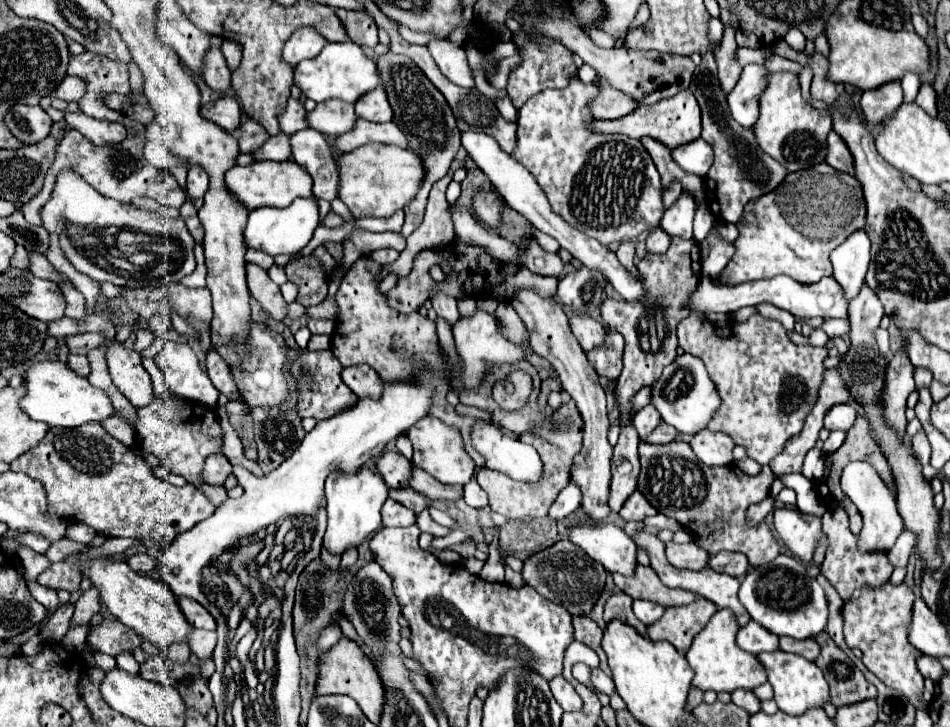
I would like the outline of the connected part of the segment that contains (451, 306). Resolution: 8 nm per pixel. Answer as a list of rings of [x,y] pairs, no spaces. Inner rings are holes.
[[[434,292],[434,296],[430,296],[430,302],[432,302],[432,308],[436,310],[436,314],[442,316],[444,320],[448,320],[450,324],[454,324],[460,318],[456,300],[452,296],[446,296],[446,292]]]

